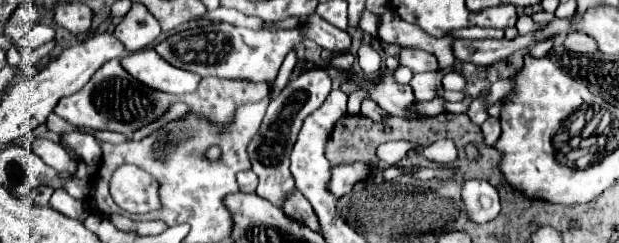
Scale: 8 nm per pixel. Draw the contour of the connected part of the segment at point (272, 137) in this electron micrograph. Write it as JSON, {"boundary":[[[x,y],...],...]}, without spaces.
{"boundary":[[[327,69],[307,71],[297,81],[287,83],[287,87],[281,91],[281,95],[269,103],[263,125],[249,145],[249,157],[253,163],[253,171],[259,177],[257,195],[265,197],[267,201],[271,201],[277,207],[283,207],[289,193],[295,191],[295,181],[289,171],[289,153],[295,145],[297,133],[303,125],[303,119],[309,113],[313,113],[317,107],[323,105],[329,91],[331,91],[331,75]]]}

